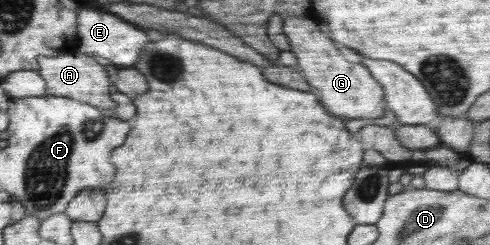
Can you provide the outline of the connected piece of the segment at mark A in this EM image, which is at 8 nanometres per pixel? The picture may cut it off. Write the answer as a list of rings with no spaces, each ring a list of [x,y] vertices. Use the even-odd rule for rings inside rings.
[[[77,50],[74,53],[56,57],[40,57],[38,62],[39,70],[37,72],[40,77],[44,78],[46,95],[80,100],[80,103],[92,104],[101,110],[116,107],[116,102],[110,99],[108,73],[104,71],[104,66],[99,64],[92,56]]]

